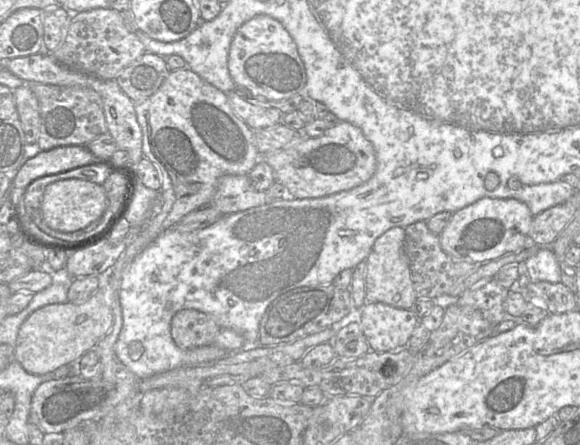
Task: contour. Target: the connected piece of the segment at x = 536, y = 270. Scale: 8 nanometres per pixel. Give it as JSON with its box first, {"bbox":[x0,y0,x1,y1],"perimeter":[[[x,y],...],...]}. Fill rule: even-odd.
{"bbox":[525,247,561,282],"perimeter":[[[539,247],[525,261],[531,282],[561,282],[560,263],[551,247]]]}

